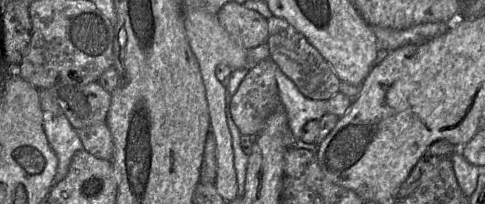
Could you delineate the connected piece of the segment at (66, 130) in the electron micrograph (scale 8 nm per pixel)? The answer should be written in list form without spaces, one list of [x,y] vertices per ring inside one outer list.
[[[44,114],[43,129],[50,147],[58,158],[57,171],[52,181],[54,186],[65,178],[73,156],[83,150],[83,145],[76,130],[63,114],[56,118],[51,117],[53,115]]]

